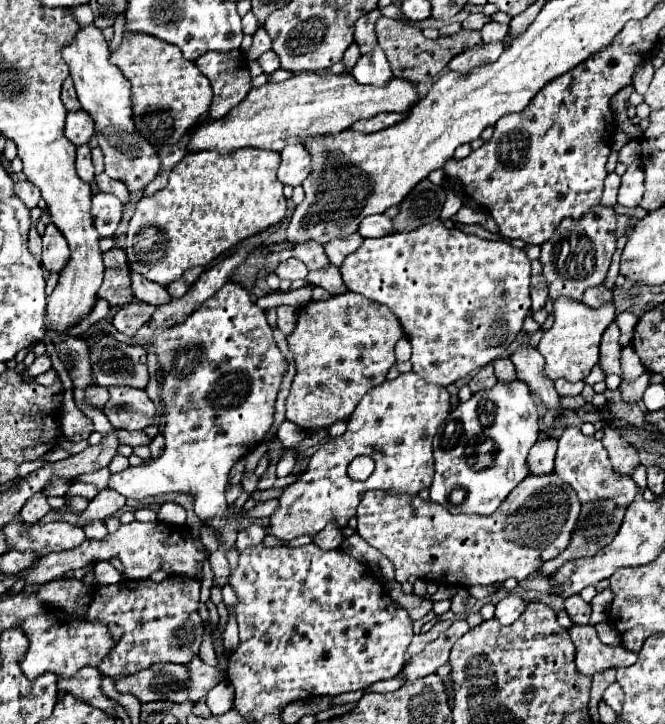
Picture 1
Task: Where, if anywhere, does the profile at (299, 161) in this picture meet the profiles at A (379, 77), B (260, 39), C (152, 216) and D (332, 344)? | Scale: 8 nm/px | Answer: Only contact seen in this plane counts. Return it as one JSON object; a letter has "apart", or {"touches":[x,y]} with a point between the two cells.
{"A":"apart","B":"apart","C":{"touches":[277,170]},"D":"apart"}

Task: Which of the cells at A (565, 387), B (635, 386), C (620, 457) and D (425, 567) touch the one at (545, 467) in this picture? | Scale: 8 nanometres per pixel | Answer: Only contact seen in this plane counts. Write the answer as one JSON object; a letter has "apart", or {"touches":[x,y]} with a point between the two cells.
{"A":"apart","B":"apart","C":"apart","D":{"touches":[541,474]}}

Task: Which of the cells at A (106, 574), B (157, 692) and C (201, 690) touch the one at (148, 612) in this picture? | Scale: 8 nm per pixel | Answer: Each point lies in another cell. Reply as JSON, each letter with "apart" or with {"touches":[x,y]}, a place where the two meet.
{"A":{"touches":[110,584]},"B":{"touches":[149,667]},"C":{"touches":[190,659]}}

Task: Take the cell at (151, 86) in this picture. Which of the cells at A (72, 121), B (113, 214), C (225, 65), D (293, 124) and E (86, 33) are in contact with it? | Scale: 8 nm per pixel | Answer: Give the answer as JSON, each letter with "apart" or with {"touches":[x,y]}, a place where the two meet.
{"A":"apart","B":"apart","C":{"touches":[209,85]},"D":{"touches":[199,124]},"E":{"touches":[130,90]}}

